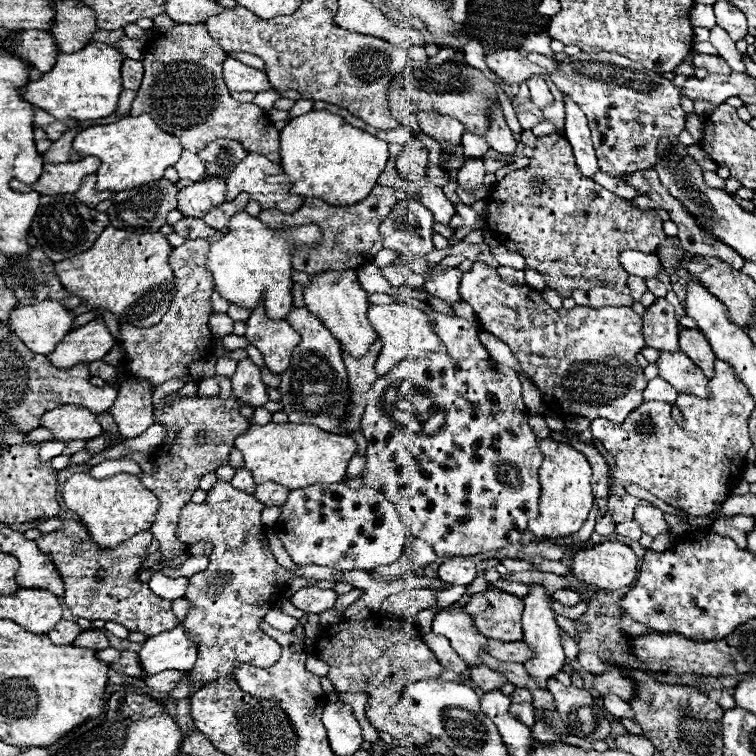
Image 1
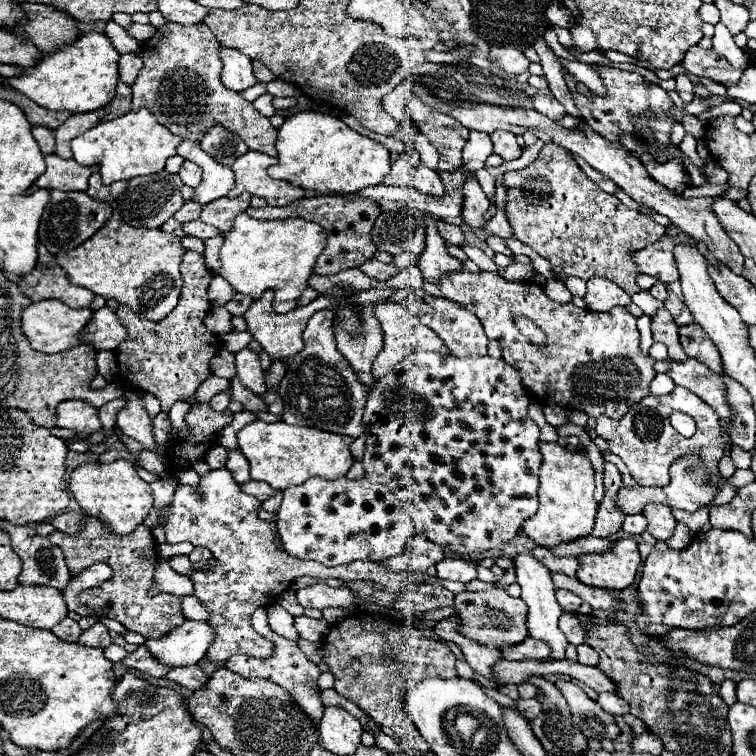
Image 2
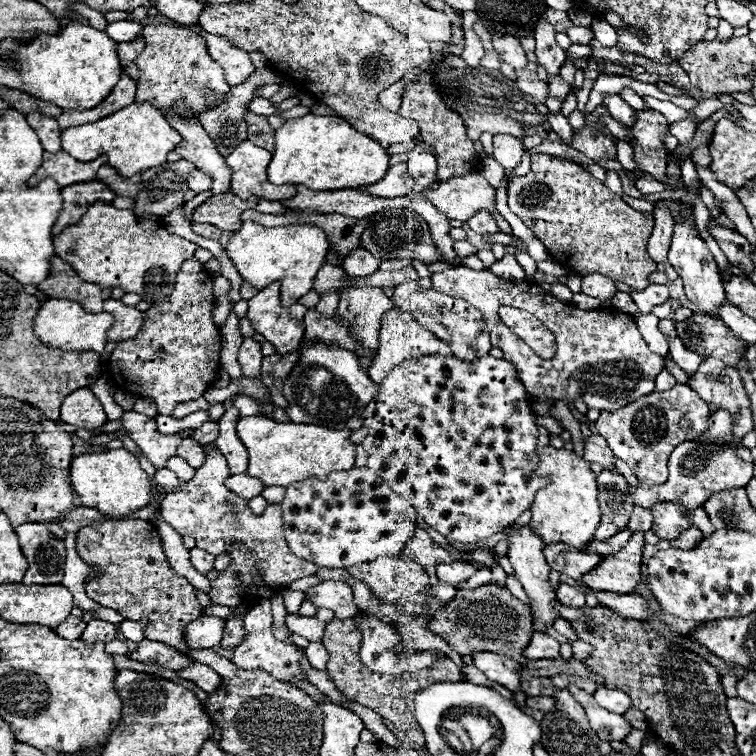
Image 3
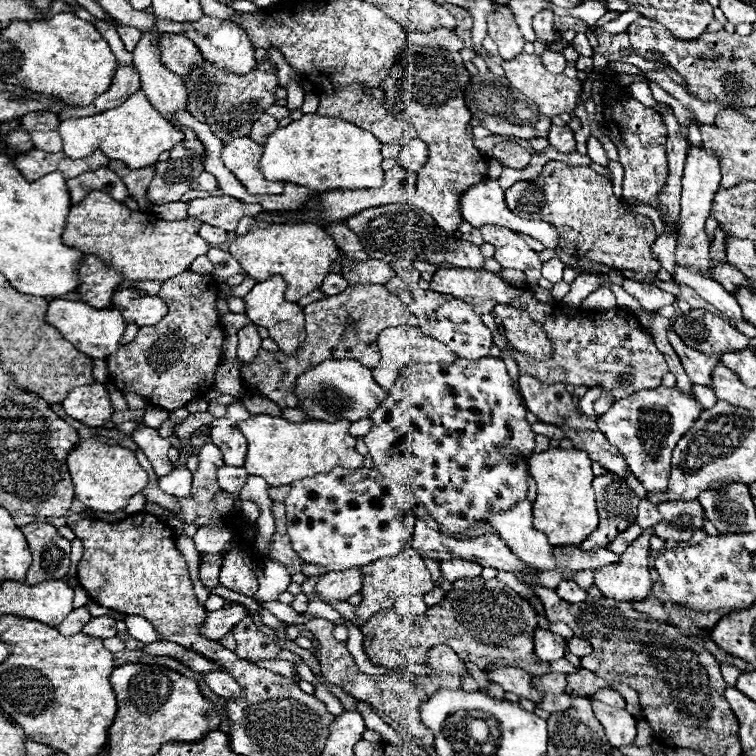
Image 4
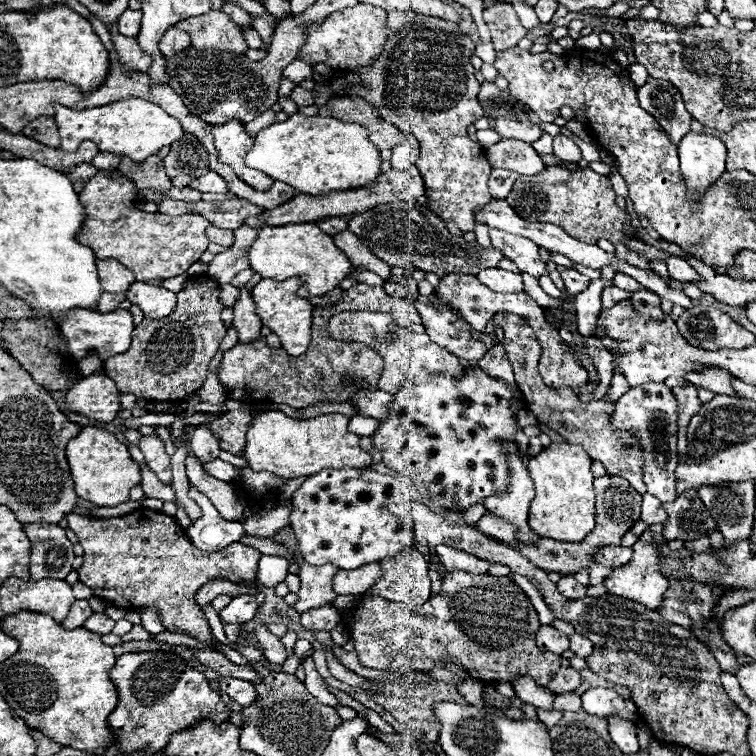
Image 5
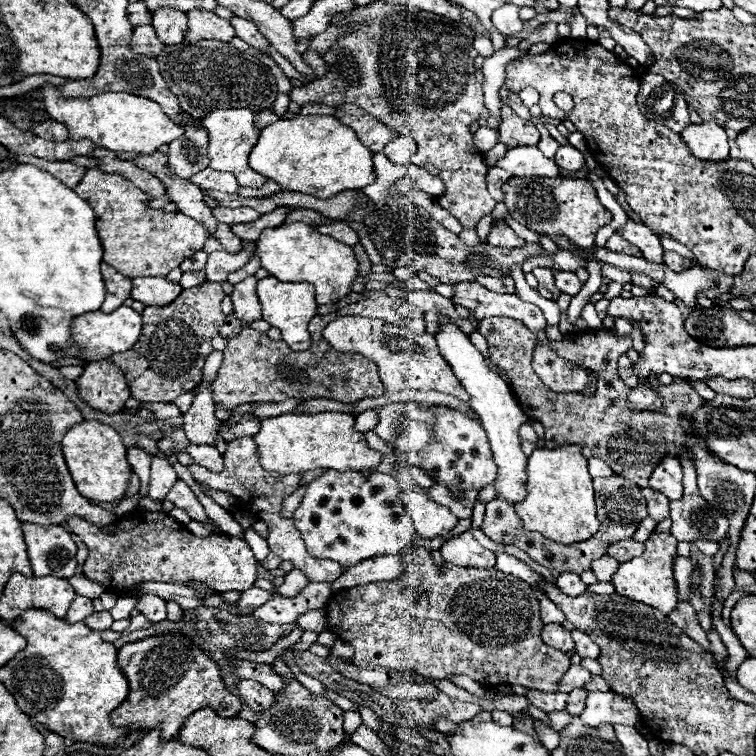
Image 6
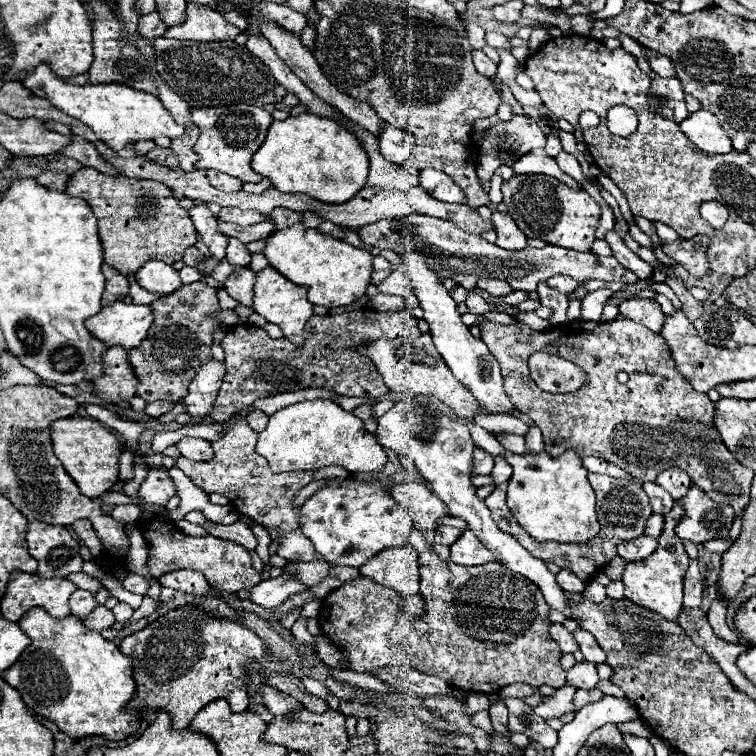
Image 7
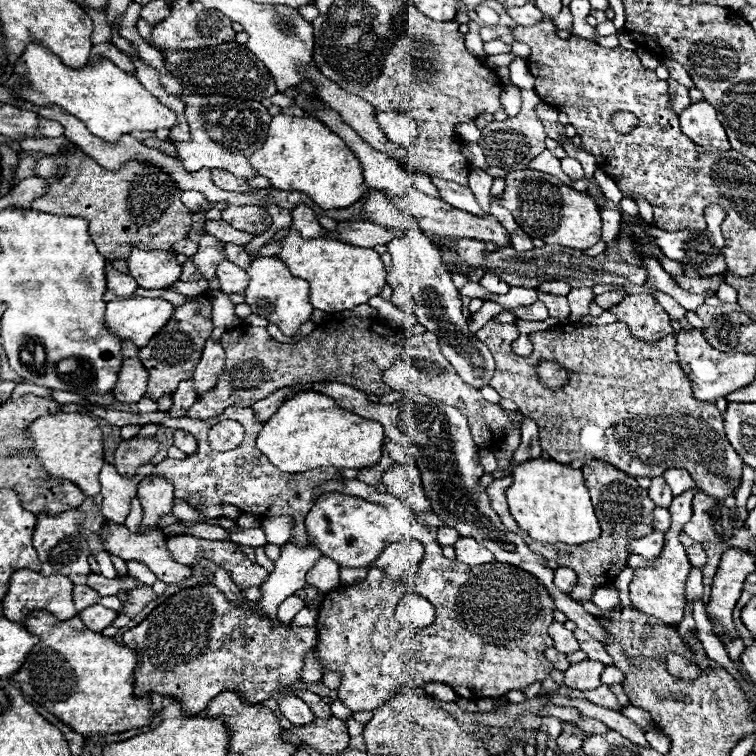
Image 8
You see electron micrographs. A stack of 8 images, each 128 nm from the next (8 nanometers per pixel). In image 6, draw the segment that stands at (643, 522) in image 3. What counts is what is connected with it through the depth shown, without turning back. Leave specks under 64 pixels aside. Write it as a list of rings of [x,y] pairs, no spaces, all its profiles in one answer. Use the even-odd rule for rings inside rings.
[[[644,488],[642,492],[644,492],[646,502],[648,502],[648,514],[650,514],[650,518],[660,522],[660,520],[670,516],[670,500],[664,498],[664,494],[660,494],[658,490],[652,490],[652,488]]]

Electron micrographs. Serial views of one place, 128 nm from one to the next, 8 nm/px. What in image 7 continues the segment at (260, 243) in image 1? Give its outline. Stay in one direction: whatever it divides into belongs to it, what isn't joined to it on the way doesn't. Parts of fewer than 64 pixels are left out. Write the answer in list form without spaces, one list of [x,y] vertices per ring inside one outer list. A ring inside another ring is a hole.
[[[302,224],[292,226],[288,230],[274,232],[268,238],[264,254],[282,276],[286,276],[294,284],[308,286],[308,300],[316,306],[338,308],[354,304],[362,298],[370,286],[372,278],[372,260],[374,256],[362,248],[350,246],[332,236],[320,234],[316,230],[308,230]]]

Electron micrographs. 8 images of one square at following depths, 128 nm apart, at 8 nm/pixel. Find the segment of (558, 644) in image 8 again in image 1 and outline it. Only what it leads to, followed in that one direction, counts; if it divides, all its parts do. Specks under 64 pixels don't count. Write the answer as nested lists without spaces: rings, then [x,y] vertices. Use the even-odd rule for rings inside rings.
[[[488,642],[488,654],[502,662],[520,662],[524,664],[534,656],[534,650],[526,642]]]

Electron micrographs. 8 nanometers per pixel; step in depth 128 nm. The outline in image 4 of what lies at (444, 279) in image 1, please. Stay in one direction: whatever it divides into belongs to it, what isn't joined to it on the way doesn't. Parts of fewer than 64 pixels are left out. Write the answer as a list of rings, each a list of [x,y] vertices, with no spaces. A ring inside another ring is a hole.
[[[406,30],[406,46],[400,50],[398,60],[380,84],[386,94],[382,104],[388,106],[396,118],[408,120],[416,128],[418,138],[430,148],[426,166],[418,170],[414,204],[428,212],[448,234],[462,224],[460,198],[464,190],[488,180],[488,160],[474,148],[466,132],[472,112],[464,102],[470,74],[460,56],[462,48],[464,42],[450,30]]]

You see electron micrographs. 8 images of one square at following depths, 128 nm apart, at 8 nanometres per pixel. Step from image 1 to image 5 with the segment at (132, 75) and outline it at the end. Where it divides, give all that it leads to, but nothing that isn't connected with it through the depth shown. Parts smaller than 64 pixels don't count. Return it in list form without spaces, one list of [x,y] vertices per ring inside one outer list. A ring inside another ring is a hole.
[[[126,10],[120,18],[118,18],[118,32],[124,36],[136,36],[140,30],[140,20],[142,20],[142,12],[140,10]]]

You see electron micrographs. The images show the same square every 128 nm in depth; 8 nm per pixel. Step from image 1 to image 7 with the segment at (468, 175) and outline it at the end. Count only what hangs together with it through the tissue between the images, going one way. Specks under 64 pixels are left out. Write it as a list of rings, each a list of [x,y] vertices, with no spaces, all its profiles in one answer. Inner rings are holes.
[[[494,212],[492,214],[492,222],[496,226],[498,232],[498,240],[496,244],[504,250],[524,250],[528,246],[526,236],[522,234],[522,230],[512,222],[512,218],[504,212]],[[540,284],[538,286],[538,294],[540,294],[540,304],[550,308],[554,314],[550,318],[550,324],[556,326],[556,324],[564,324],[568,320],[566,316],[566,310],[568,310],[568,296],[548,288],[546,284]]]

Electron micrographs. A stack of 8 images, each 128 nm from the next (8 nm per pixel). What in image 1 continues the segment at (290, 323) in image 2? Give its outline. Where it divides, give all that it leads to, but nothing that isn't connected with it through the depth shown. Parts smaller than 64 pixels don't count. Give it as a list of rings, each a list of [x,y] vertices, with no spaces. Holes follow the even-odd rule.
[[[264,304],[252,310],[246,338],[262,352],[266,368],[274,374],[282,374],[288,368],[292,350],[300,344],[300,334],[286,320],[268,318]]]

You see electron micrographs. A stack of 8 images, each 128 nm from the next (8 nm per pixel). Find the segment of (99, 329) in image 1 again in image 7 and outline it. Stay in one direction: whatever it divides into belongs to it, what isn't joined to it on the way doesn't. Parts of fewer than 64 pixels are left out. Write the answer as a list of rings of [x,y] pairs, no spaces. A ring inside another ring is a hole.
[[[148,260],[144,266],[136,272],[136,282],[154,294],[172,294],[182,284],[178,278],[178,270],[174,270],[170,264],[160,260]]]

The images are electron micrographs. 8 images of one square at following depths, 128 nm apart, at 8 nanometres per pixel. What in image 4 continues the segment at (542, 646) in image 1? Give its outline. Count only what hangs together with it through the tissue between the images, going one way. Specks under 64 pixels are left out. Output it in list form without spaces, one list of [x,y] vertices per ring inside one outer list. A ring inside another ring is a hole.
[[[520,500],[516,506],[492,514],[488,520],[502,540],[508,542],[512,552],[534,570],[558,570],[569,577],[576,572],[557,565],[552,558],[552,546],[548,546],[548,538],[540,534],[532,526],[532,502]]]

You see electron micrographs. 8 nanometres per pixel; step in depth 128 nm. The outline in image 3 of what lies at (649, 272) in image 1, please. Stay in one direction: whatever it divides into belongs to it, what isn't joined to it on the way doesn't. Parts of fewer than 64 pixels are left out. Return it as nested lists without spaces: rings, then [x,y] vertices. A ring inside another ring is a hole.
[[[654,200],[654,230],[648,242],[648,254],[658,264],[658,270],[662,270],[670,280],[676,280],[678,274],[668,262],[668,248],[674,234],[674,218],[670,214],[670,200]]]

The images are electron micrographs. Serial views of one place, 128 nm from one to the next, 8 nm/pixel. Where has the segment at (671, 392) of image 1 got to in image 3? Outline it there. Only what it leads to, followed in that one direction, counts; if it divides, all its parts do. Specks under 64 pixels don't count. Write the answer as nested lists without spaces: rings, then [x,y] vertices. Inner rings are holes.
[[[662,372],[658,378],[656,378],[656,392],[664,392],[664,390],[670,390],[672,386],[676,386],[676,378],[670,374],[670,372]]]

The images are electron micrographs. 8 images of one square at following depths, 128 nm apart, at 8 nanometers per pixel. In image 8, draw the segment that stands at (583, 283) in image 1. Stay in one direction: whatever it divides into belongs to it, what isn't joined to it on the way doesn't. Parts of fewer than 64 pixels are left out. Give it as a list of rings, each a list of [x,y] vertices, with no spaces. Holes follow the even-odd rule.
[[[530,168],[510,172],[506,176],[506,188],[502,192],[502,206],[508,206],[508,210],[528,236],[540,238],[546,244],[588,250],[602,240],[602,220],[598,204],[588,194],[572,190],[556,176]]]

